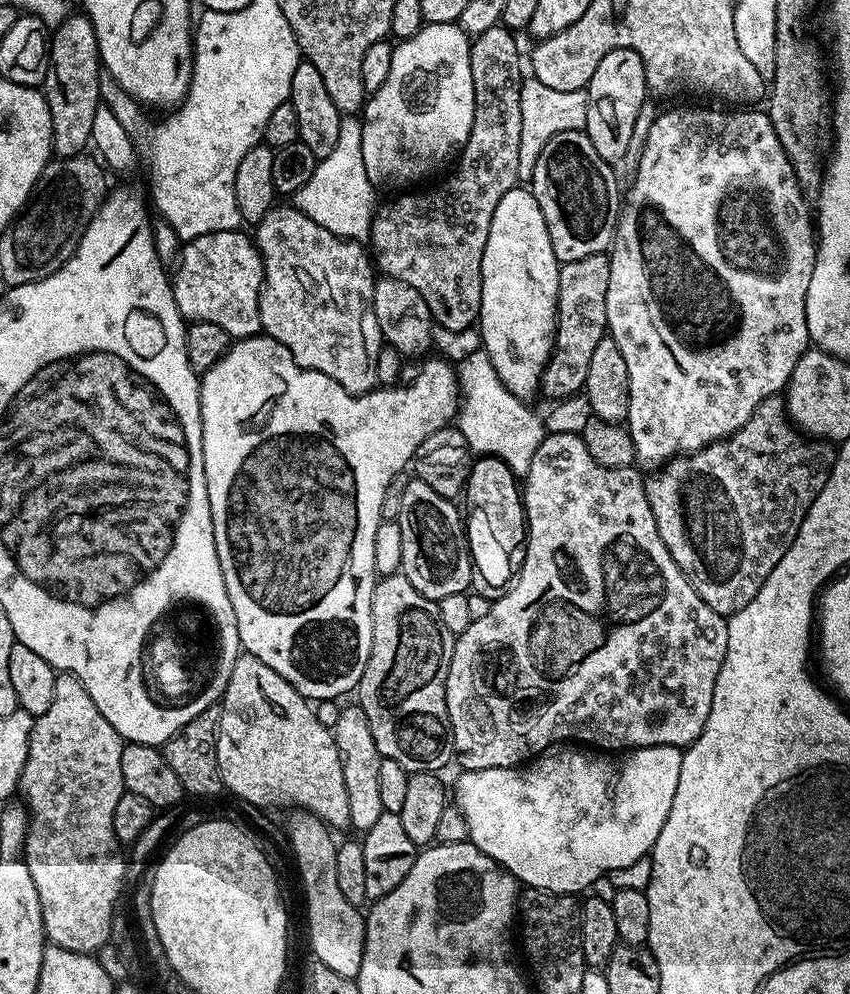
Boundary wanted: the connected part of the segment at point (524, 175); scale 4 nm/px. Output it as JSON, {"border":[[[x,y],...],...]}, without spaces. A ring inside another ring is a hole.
{"border":[[[528,78],[520,85],[522,102],[522,142],[518,142],[518,177],[521,181],[531,181],[534,166],[538,166],[538,154],[542,146],[554,138],[554,134],[579,132],[586,126],[586,106],[588,94],[585,89],[554,90],[551,86],[542,86],[535,78]]]}

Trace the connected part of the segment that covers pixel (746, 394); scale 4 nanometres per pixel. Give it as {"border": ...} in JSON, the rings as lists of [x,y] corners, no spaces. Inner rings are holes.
{"border":[[[672,108],[672,109],[670,109],[670,110],[669,110],[669,112],[667,112],[667,110],[664,110],[664,111],[661,111],[661,114],[660,114],[660,117],[659,117],[659,118],[658,118],[658,119],[656,119],[656,121],[655,121],[655,122],[654,122],[654,126],[650,126],[650,135],[649,135],[649,136],[647,136],[647,138],[646,138],[646,146],[642,146],[642,158],[641,158],[641,159],[640,159],[640,161],[639,161],[639,162],[638,162],[638,166],[637,166],[637,167],[636,167],[636,170],[635,170],[635,173],[634,173],[634,175],[633,175],[633,176],[632,176],[632,177],[631,177],[631,180],[632,180],[632,179],[633,179],[633,180],[632,180],[632,185],[630,185],[630,186],[629,186],[629,188],[628,188],[628,185],[627,185],[627,188],[626,188],[626,195],[625,195],[625,196],[624,196],[624,197],[623,197],[623,200],[622,200],[622,207],[621,207],[621,209],[620,209],[620,219],[619,219],[619,221],[618,221],[618,223],[617,223],[617,226],[616,226],[616,239],[615,239],[615,240],[613,240],[613,241],[612,241],[612,247],[611,247],[611,249],[610,249],[610,286],[609,286],[609,287],[608,287],[608,289],[607,289],[607,290],[606,290],[606,322],[607,322],[607,323],[608,323],[608,331],[607,331],[607,335],[610,335],[610,336],[612,336],[612,337],[613,337],[613,338],[614,338],[614,342],[618,342],[618,350],[622,350],[622,358],[626,358],[626,374],[630,374],[630,410],[629,410],[629,411],[628,411],[628,418],[627,418],[627,421],[626,421],[626,427],[627,427],[627,430],[628,430],[628,432],[629,432],[629,433],[630,433],[630,434],[631,434],[631,435],[632,435],[632,441],[633,441],[633,442],[634,442],[634,450],[635,450],[635,451],[636,451],[636,459],[637,459],[637,461],[639,461],[639,463],[640,463],[640,464],[641,464],[641,465],[642,465],[642,464],[643,464],[643,463],[644,463],[644,464],[656,464],[656,465],[652,465],[652,466],[663,466],[663,465],[665,465],[665,464],[667,464],[667,463],[668,463],[668,461],[669,461],[669,460],[671,460],[671,459],[672,459],[672,457],[673,457],[673,456],[675,456],[675,455],[677,455],[677,454],[687,454],[687,453],[689,453],[689,452],[700,452],[700,451],[702,451],[702,450],[703,450],[703,449],[704,449],[704,448],[705,448],[705,447],[706,447],[706,446],[710,446],[710,445],[711,445],[711,444],[713,444],[713,443],[714,443],[714,442],[718,442],[718,441],[719,441],[719,440],[724,440],[724,439],[725,439],[725,438],[726,438],[726,437],[727,437],[727,436],[729,436],[729,435],[730,435],[730,434],[734,434],[734,433],[735,433],[735,432],[736,432],[736,431],[738,431],[738,430],[739,430],[739,428],[741,428],[741,427],[742,427],[742,426],[743,426],[743,425],[744,425],[744,423],[745,423],[745,422],[747,422],[747,420],[748,420],[748,419],[749,419],[749,418],[750,418],[750,414],[754,414],[754,410],[755,410],[755,409],[756,409],[756,407],[758,407],[758,406],[759,406],[759,405],[760,405],[760,404],[761,404],[761,402],[762,402],[762,401],[764,401],[764,400],[765,400],[765,399],[766,399],[766,398],[770,398],[770,397],[771,397],[771,396],[775,396],[775,395],[777,395],[777,394],[780,394],[780,393],[783,393],[783,392],[784,392],[784,391],[785,391],[785,389],[787,389],[787,387],[788,387],[788,380],[789,380],[789,378],[790,378],[790,377],[792,377],[792,375],[793,375],[793,374],[794,374],[794,366],[798,366],[798,358],[802,358],[802,354],[803,354],[803,353],[804,353],[804,352],[806,352],[806,351],[808,351],[808,349],[809,349],[809,347],[810,347],[810,341],[809,341],[809,339],[808,339],[808,327],[807,327],[807,326],[806,326],[806,290],[810,290],[810,278],[811,278],[811,277],[812,277],[812,275],[813,275],[813,274],[814,274],[814,262],[815,262],[815,261],[816,261],[816,246],[817,246],[817,243],[818,243],[818,236],[817,236],[817,233],[816,233],[816,232],[815,232],[815,231],[814,231],[814,216],[813,216],[813,213],[812,213],[812,216],[811,216],[811,214],[810,214],[810,213],[808,213],[808,204],[807,204],[807,202],[806,202],[806,201],[804,201],[804,200],[807,200],[807,199],[806,199],[806,193],[805,193],[805,192],[803,192],[803,191],[802,191],[802,190],[801,190],[801,189],[800,189],[800,183],[799,183],[799,182],[798,182],[798,178],[797,178],[797,177],[796,177],[796,171],[795,171],[795,170],[794,170],[794,166],[793,166],[793,165],[792,165],[792,163],[791,163],[791,162],[790,162],[790,158],[789,158],[789,157],[788,157],[788,155],[787,155],[787,154],[786,154],[786,150],[784,150],[784,149],[783,149],[783,148],[782,148],[782,142],[781,142],[781,141],[780,141],[780,139],[779,139],[779,138],[778,138],[778,134],[777,134],[777,133],[776,133],[776,131],[775,131],[775,130],[774,130],[774,126],[773,126],[773,125],[772,125],[772,123],[771,123],[771,122],[770,122],[770,118],[769,118],[769,117],[768,117],[768,114],[767,114],[767,111],[764,111],[764,110],[728,110],[728,111],[732,111],[732,112],[723,112],[723,110],[722,110],[722,109],[720,109],[720,108]]]}

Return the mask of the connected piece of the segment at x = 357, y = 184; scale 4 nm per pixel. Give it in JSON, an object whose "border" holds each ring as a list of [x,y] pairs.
{"border":[[[345,115],[338,126],[338,143],[334,150],[330,150],[324,160],[316,161],[310,182],[290,197],[291,207],[314,218],[318,226],[326,226],[330,234],[364,242],[372,234],[372,219],[378,207],[376,196],[377,189],[373,188],[370,178],[366,178],[366,162],[362,162],[362,123],[355,115]]]}

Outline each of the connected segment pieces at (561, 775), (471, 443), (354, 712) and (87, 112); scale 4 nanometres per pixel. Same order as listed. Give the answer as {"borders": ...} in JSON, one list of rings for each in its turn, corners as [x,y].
{"borders":[[[[553,746],[539,756],[514,768],[491,768],[490,770],[467,770],[461,771],[456,780],[455,807],[466,818],[468,827],[468,840],[482,854],[486,854],[495,864],[500,864],[515,876],[517,881],[524,883],[529,889],[542,892],[559,893],[567,890],[572,894],[580,894],[583,888],[591,886],[595,880],[600,879],[605,872],[620,872],[631,864],[636,864],[640,859],[651,853],[656,834],[666,826],[666,814],[670,814],[670,806],[674,800],[674,790],[680,785],[682,774],[682,758],[684,752],[674,746],[646,746],[645,748],[634,748],[623,754],[601,754],[596,750],[585,750],[580,746]]],[[[482,348],[474,351],[469,357],[460,360],[456,369],[461,391],[461,406],[456,424],[463,437],[466,438],[469,449],[478,456],[498,456],[500,460],[504,460],[510,466],[518,478],[528,475],[530,461],[545,438],[546,428],[548,432],[565,432],[578,436],[586,430],[586,422],[594,419],[590,402],[583,394],[577,394],[565,400],[555,401],[549,407],[552,409],[548,412],[548,426],[544,428],[541,420],[528,408],[530,406],[510,393],[510,390],[506,390],[498,372],[494,370],[493,362],[490,361],[489,355]]],[[[359,706],[341,707],[338,722],[331,725],[332,736],[340,751],[342,778],[346,778],[346,795],[350,797],[350,818],[357,833],[368,832],[384,812],[378,786],[378,766],[382,759],[378,746],[374,746],[374,734],[370,734],[370,722]]],[[[69,14],[62,23],[55,25],[48,46],[48,73],[42,85],[44,101],[48,104],[52,119],[52,151],[60,158],[81,155],[89,147],[94,110],[102,103],[98,38],[90,17],[79,15]]]]}

